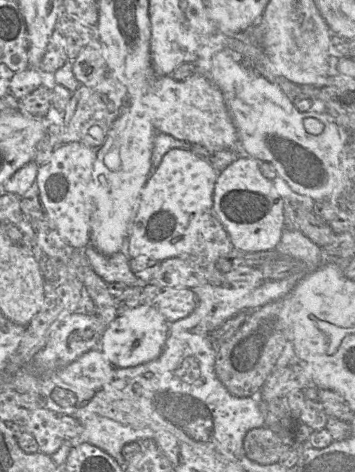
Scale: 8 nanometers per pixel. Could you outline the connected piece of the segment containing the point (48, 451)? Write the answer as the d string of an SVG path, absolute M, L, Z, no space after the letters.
M45 408L34 410L22 426L24 431L29 432L36 439L39 452L49 456L67 440L58 422L58 415Z

